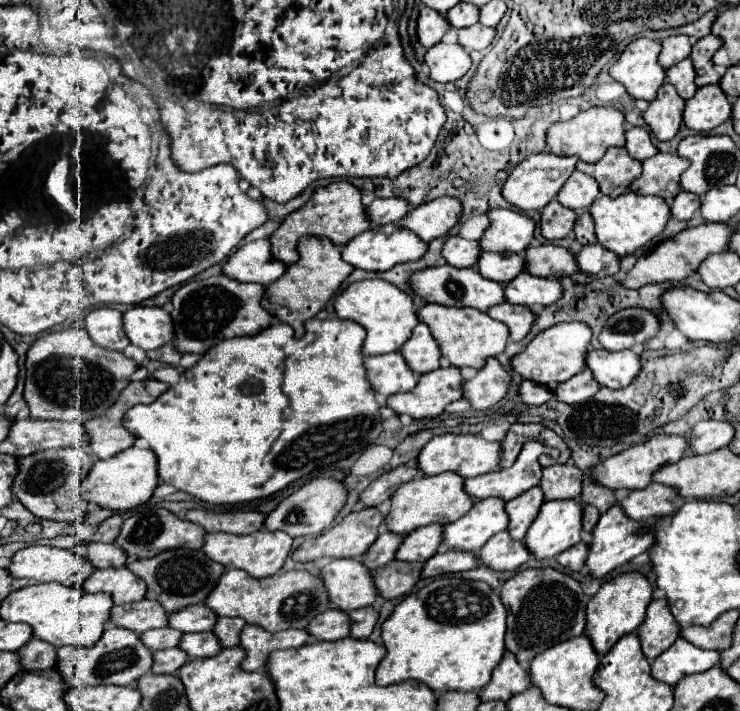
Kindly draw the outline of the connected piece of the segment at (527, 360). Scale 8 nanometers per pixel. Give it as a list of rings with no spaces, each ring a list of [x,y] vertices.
[[[569,322],[569,324],[555,324],[551,328],[547,328],[545,332],[537,334],[533,338],[533,342],[513,358],[513,370],[517,374],[521,374],[527,380],[533,380],[537,384],[545,384],[545,386],[557,386],[565,380],[569,380],[571,376],[575,376],[577,372],[587,368],[585,362],[585,354],[591,342],[591,328],[587,328],[587,324],[581,322]]]

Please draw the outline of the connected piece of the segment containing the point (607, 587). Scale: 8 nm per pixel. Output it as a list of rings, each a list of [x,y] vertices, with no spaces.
[[[625,572],[605,582],[599,588],[599,592],[589,600],[587,612],[585,612],[587,614],[585,634],[589,636],[599,656],[605,656],[621,636],[631,634],[641,626],[645,618],[645,610],[651,602],[651,590],[653,586],[647,582],[647,578],[641,572]]]

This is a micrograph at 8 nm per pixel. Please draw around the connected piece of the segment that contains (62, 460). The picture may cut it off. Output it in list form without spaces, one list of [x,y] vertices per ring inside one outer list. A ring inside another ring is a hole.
[[[53,448],[19,458],[19,474],[13,482],[13,496],[37,518],[57,522],[81,522],[87,516],[87,502],[79,496],[79,486],[87,478],[93,458],[81,448]]]

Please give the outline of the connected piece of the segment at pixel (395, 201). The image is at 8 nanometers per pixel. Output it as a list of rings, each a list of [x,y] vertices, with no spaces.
[[[379,198],[367,208],[367,214],[373,226],[383,226],[389,222],[399,222],[403,216],[409,214],[409,210],[411,206],[403,198],[385,198],[385,200]]]

